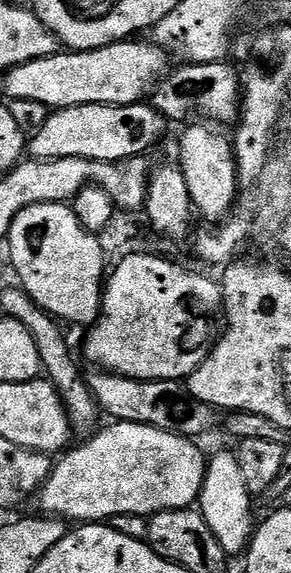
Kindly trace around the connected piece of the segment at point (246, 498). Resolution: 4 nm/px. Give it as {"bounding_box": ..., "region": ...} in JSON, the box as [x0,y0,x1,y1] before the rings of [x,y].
{"bounding_box":[198,450,254,557],"region":[[[229,450],[218,452],[213,459],[211,456],[206,463],[198,510],[204,516],[206,525],[210,525],[210,533],[218,537],[218,545],[222,545],[222,549],[230,557],[243,556],[247,552],[248,544],[252,542],[252,503],[254,497],[246,489],[246,481],[242,478],[242,469],[238,469],[235,454]]]}

